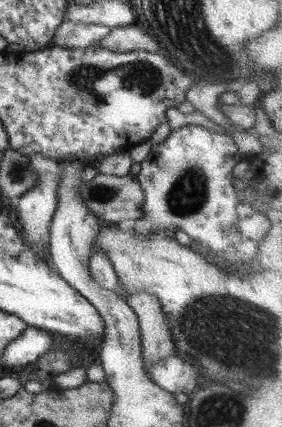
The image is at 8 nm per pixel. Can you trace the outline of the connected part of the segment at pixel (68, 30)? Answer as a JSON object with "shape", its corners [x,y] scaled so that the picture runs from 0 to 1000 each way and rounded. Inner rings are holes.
{"shape":[[[223,47],[195,70],[184,108],[305,115],[309,110],[340,108],[344,96],[358,96],[387,73],[394,73],[394,66],[365,59]]]}

